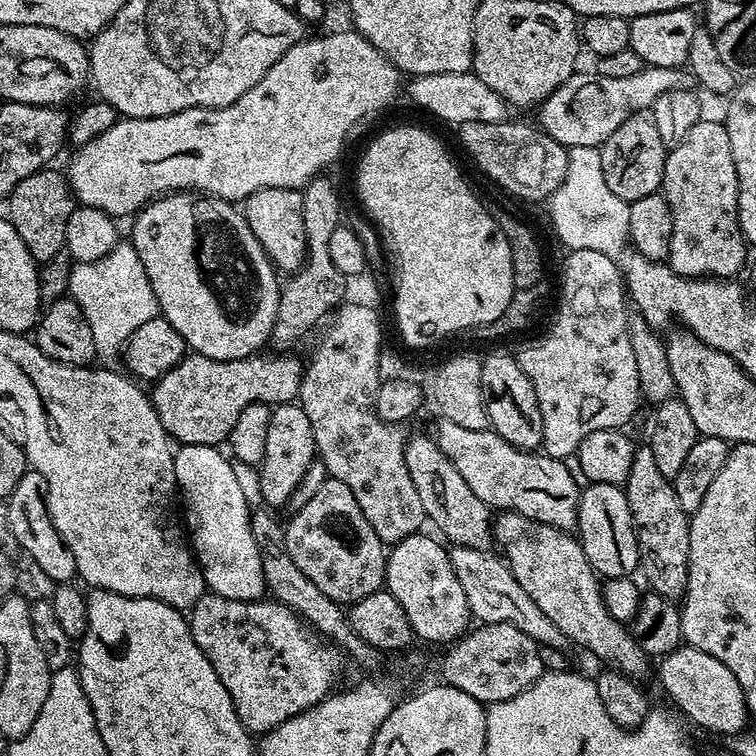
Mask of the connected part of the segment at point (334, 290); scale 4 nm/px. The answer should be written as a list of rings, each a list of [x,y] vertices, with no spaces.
[[[324,174],[315,176],[302,189],[302,222],[306,226],[308,253],[300,271],[285,279],[280,289],[278,314],[270,341],[271,347],[278,348],[276,350],[292,350],[290,348],[294,347],[324,315],[327,317],[340,307],[345,299],[344,291],[350,284],[349,277],[344,276],[342,270],[338,270],[338,266],[334,266],[330,259],[330,238],[334,235],[334,230],[341,227],[342,214],[340,218],[340,196],[326,177]]]

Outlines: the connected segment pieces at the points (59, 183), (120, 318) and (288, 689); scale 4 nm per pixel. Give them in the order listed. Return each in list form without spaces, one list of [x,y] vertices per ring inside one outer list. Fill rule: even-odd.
[[[49,166],[30,174],[30,178],[22,178],[6,201],[7,207],[12,207],[10,219],[18,238],[22,238],[26,250],[30,250],[38,262],[54,258],[54,254],[65,251],[66,222],[70,222],[74,207],[72,187],[68,184],[67,175],[54,169]]]
[[[118,242],[105,256],[94,262],[73,263],[72,273],[68,279],[68,290],[71,299],[81,308],[89,324],[96,355],[100,358],[119,357],[134,330],[138,330],[138,326],[150,322],[150,318],[158,315],[150,278],[146,278],[142,258],[138,258],[130,242]]]
[[[206,594],[190,610],[190,627],[194,642],[198,642],[210,666],[214,666],[222,686],[226,686],[230,694],[242,726],[247,728],[249,733],[269,732],[282,722],[312,708],[335,689],[332,687],[335,686],[336,675],[340,672],[341,649],[317,639],[306,627],[305,621],[275,599],[231,601],[230,598]]]

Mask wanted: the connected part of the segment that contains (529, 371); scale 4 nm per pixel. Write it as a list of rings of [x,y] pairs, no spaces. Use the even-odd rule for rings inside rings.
[[[571,250],[564,260],[564,277],[560,280],[560,305],[556,308],[556,317],[548,328],[548,333],[541,340],[525,346],[521,352],[515,353],[516,361],[522,366],[526,378],[534,386],[534,394],[538,398],[538,410],[542,410],[542,438],[544,439],[542,451],[546,456],[552,456],[556,460],[567,461],[575,457],[576,451],[580,449],[580,443],[594,430],[610,430],[611,428],[623,429],[624,424],[632,420],[632,415],[642,405],[640,395],[640,383],[638,382],[638,366],[634,362],[634,350],[630,346],[630,334],[628,333],[628,312],[624,308],[626,304],[626,283],[622,275],[622,268],[613,257],[606,254],[598,254],[598,250]]]

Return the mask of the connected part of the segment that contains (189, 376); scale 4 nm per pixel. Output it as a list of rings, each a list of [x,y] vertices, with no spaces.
[[[200,353],[185,355],[182,362],[176,364],[166,375],[155,381],[150,392],[150,399],[162,426],[169,437],[177,445],[209,444],[220,446],[227,441],[234,430],[234,422],[238,422],[238,414],[246,410],[246,406],[256,403],[260,396],[288,396],[295,401],[300,395],[303,380],[303,363],[295,362],[290,354],[264,356],[257,354],[244,359],[220,360],[206,358]]]

